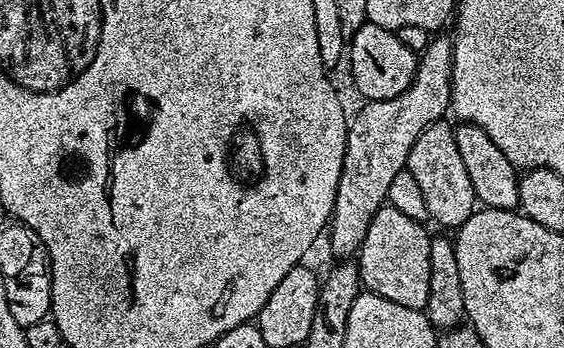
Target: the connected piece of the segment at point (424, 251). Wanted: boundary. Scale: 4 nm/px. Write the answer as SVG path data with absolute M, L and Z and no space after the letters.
M383 204L370 219L366 235L358 250L358 264L363 288L376 293L390 303L402 303L402 307L419 309L426 307L430 299L430 243L432 237L421 222L402 215L390 204Z

